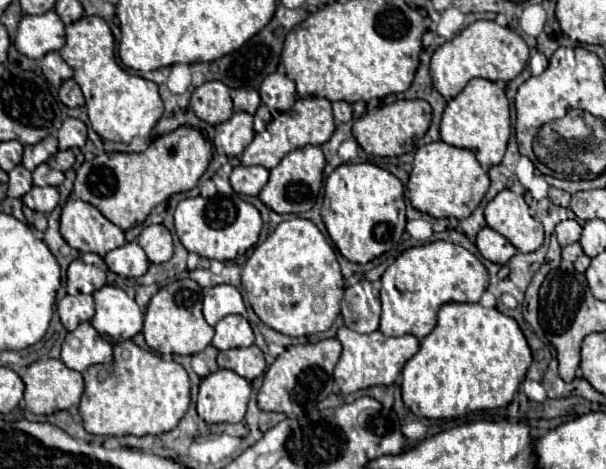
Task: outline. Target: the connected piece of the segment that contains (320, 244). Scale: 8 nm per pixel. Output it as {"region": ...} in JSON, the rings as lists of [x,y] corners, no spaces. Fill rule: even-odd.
{"region":[[[292,218],[276,226],[276,230],[254,248],[252,256],[246,260],[242,268],[242,288],[246,290],[248,302],[258,318],[286,334],[286,336],[306,336],[314,332],[324,332],[332,326],[336,316],[340,314],[340,300],[344,296],[344,278],[340,274],[340,266],[336,254],[324,234],[314,226],[314,222],[306,218]]]}

